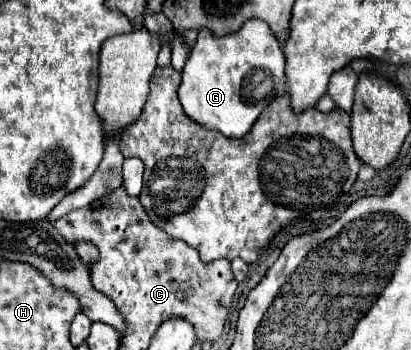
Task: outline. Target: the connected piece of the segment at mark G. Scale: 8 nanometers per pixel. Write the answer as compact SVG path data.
M250 19L240 31L224 37L216 37L212 31L200 31L182 69L178 99L184 113L196 123L216 129L226 137L240 139L252 129L264 107L284 93L284 51L264 21Z

